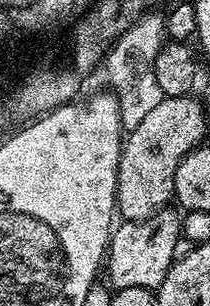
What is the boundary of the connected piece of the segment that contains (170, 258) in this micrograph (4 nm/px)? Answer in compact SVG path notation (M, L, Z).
M123 220L112 231L105 257L105 270L110 287L118 290L129 286L141 286L157 290L176 259L179 248L179 224L171 220L168 224Z

